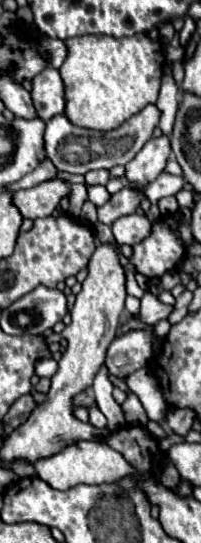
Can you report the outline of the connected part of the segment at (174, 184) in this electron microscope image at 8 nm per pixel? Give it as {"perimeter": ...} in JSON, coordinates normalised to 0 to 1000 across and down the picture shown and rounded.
{"perimeter":[[[831,315],[801,319],[761,337],[741,337],[741,344],[721,344],[721,363],[751,370],[751,396],[781,403],[791,400],[791,385],[781,385],[781,370],[801,363],[831,363],[831,359],[871,359],[900,344],[910,344],[920,330],[910,326],[871,326],[871,322],[841,322]]]}

